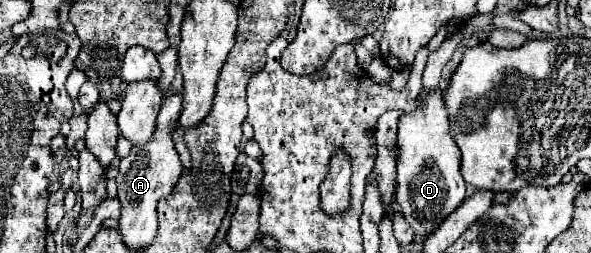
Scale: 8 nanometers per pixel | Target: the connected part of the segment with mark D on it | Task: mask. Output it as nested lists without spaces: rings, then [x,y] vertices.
[[[441,89],[431,91],[423,99],[423,109],[399,119],[397,143],[401,155],[397,161],[395,201],[415,231],[415,237],[429,237],[465,199],[465,181],[459,173],[461,151],[449,137],[449,117],[443,107]]]

